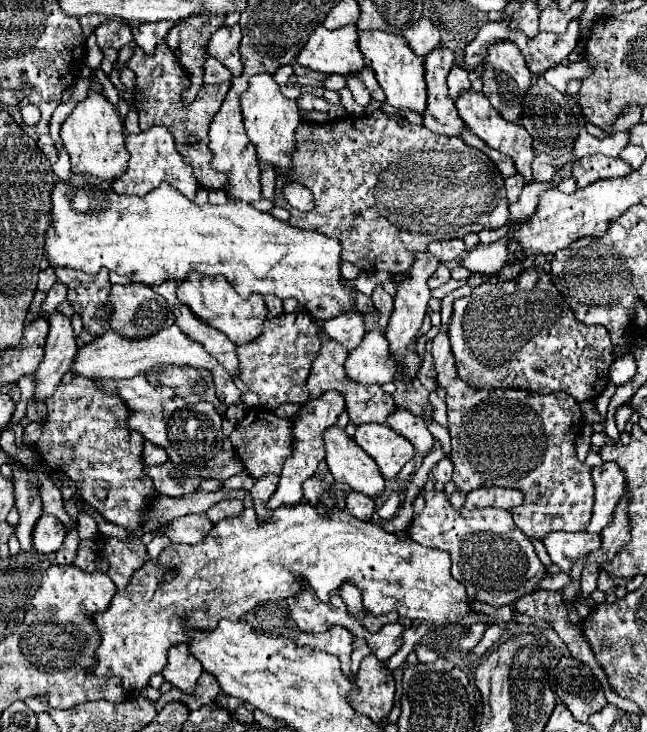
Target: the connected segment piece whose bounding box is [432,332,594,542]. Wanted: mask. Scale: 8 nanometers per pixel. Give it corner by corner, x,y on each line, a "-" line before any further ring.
440,332
432,340
432,358
438,372
438,384
446,390
448,406
448,430
452,438
452,462
454,462
454,484
460,492
472,492
480,486
504,486
516,488
524,494
524,502
511,510
516,526
530,536
540,540
556,530
584,532
590,522
594,504
594,484
590,468
576,458
576,436
582,430
582,412
578,402
566,392
552,392
548,396
526,392
526,390
476,390
464,384
454,370
454,356
450,350
448,334

